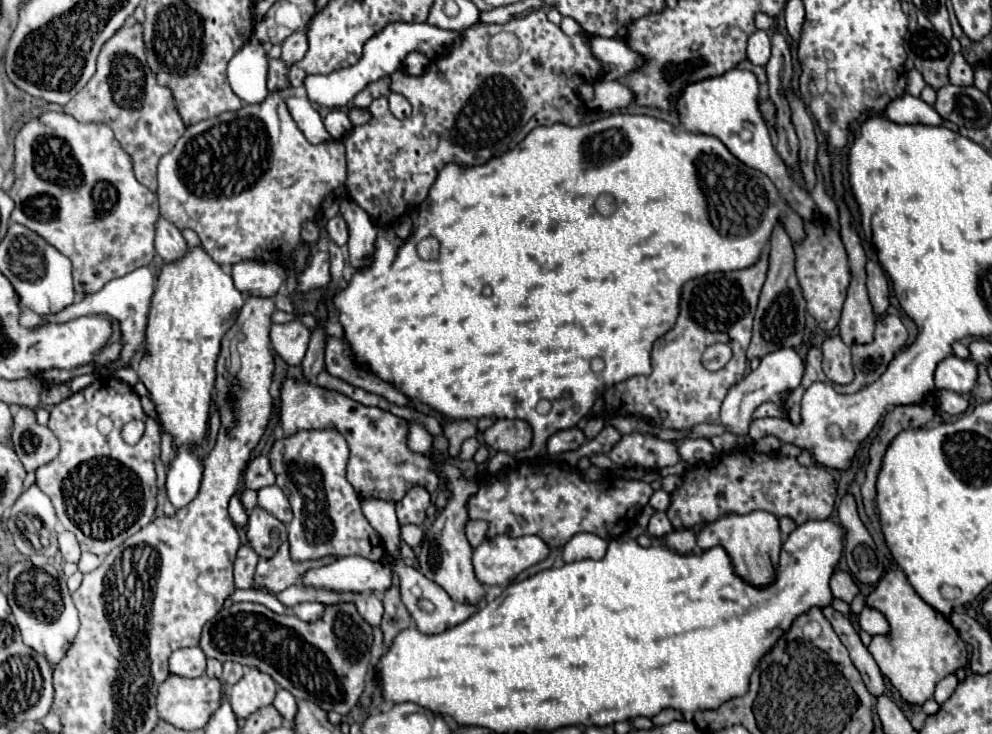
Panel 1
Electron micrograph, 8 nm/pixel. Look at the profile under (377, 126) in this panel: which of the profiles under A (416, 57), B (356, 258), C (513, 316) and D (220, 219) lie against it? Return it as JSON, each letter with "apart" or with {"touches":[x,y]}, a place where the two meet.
{"A":{"touches":[415,74]},"B":{"touches":[363,209]},"C":{"touches":[491,157]},"D":{"touches":[346,161]}}

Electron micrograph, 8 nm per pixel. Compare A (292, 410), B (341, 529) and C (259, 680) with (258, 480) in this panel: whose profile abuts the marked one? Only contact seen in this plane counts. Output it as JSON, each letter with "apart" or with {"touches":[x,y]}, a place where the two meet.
{"A":"apart","B":{"touches":[271,466]},"C":"apart"}

